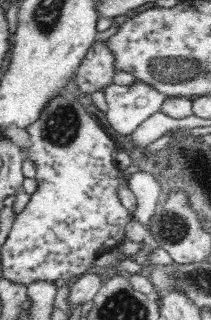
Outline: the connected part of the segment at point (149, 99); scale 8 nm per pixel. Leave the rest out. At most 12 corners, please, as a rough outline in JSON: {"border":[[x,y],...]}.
{"border":[[138,81],[102,92],[107,125],[130,136],[160,112],[164,94]]}

